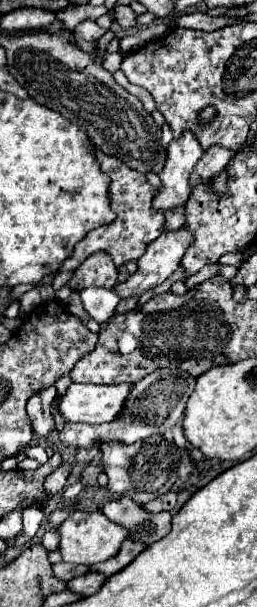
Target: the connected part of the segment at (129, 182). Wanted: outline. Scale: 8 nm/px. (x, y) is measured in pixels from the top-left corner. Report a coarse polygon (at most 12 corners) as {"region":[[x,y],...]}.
{"region":[[98,152],[112,180],[114,224],[90,230],[62,264],[108,252],[114,264],[138,260],[164,232],[146,176]]}

